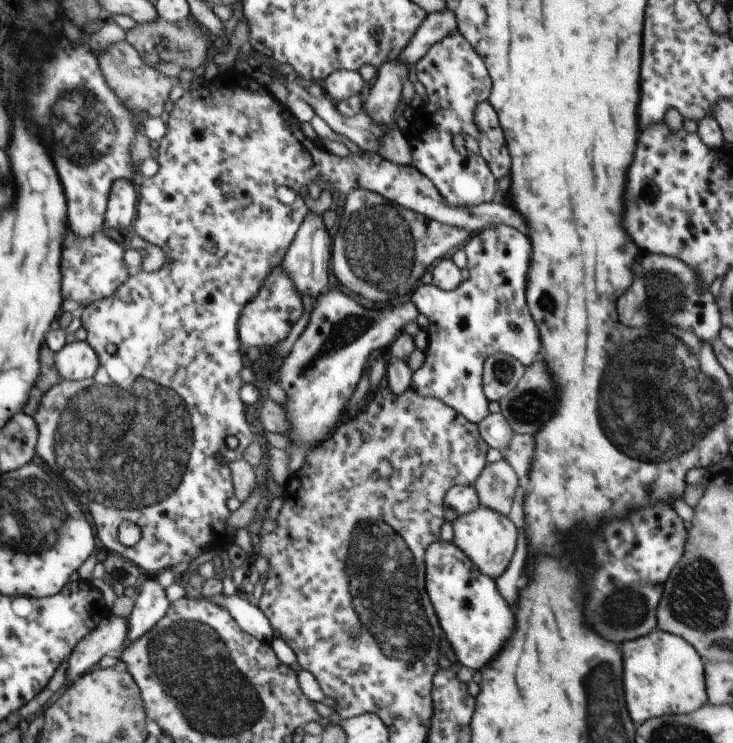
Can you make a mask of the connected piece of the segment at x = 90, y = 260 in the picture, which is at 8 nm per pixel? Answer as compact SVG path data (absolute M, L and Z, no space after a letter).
M103 230L93 234L92 238L80 239L78 235L72 231L72 236L66 242L66 248L72 252L66 252L64 258L62 293L65 299L70 299L84 306L96 301L102 301L106 297L111 297L122 286L123 282L128 278L128 267L124 262L124 250L110 238L104 236Z

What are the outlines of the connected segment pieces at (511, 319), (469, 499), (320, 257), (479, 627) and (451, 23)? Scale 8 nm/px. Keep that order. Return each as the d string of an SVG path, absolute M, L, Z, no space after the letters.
M505 224L472 234L461 247L467 254L469 278L453 291L443 291L436 285L422 285L413 292L411 301L431 323L426 330L428 344L420 368L413 371L411 386L420 396L434 397L451 406L462 418L478 424L488 416L489 400L483 391L483 364L487 356L511 354L524 366L534 363L540 352L538 327L528 310L526 285L532 254L532 244L523 232Z
M453 486L443 500L443 517L451 524L461 516L471 513L480 506L476 489L473 486Z
M309 210L280 264L280 268L294 281L297 293L301 296L308 293L316 300L319 294L328 290L328 268L332 262L333 241L323 216Z
M440 540L428 546L425 565L425 586L444 637L453 647L460 666L480 670L510 638L514 628L512 608L500 595L496 581L482 574L452 541Z
M446 8L440 12L430 13L396 61L414 66L433 44L440 42L446 35L456 32L458 32L457 18L453 9Z

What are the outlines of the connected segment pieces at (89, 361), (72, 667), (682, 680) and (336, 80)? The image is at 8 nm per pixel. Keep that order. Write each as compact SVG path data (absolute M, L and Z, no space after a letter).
M88 341L66 343L54 353L54 362L62 380L83 381L91 379L98 370L98 356Z
M112 615L96 629L91 630L69 659L67 680L78 680L84 673L97 667L98 662L106 655L119 655L127 642L129 620Z
M658 628L622 644L626 706L636 724L648 718L693 713L709 702L705 683L705 662L698 651L679 636Z
M338 69L330 73L330 76L322 82L324 94L329 94L332 100L343 101L348 97L364 96L366 84L358 71Z

